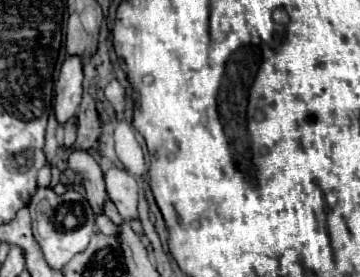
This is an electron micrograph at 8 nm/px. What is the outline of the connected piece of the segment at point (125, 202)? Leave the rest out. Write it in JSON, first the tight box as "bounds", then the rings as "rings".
{"bounds":[105,167,137,221],"rings":[[[111,167],[105,173],[105,185],[107,185],[107,193],[109,199],[115,203],[119,215],[125,221],[137,219],[137,181],[119,167]]]}

